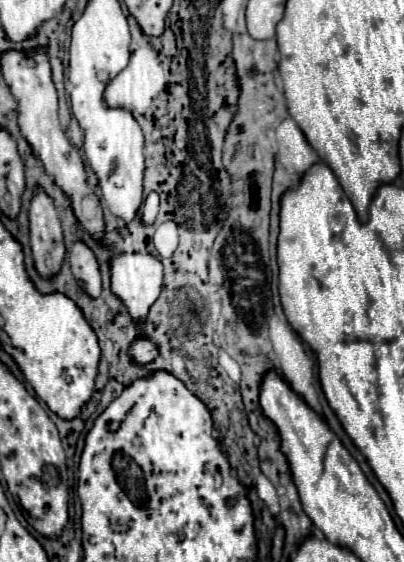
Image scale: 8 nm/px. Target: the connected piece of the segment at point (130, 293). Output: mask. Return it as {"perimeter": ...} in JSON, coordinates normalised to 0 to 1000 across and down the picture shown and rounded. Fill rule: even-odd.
{"perimeter":[[[304,450],[304,454],[280,457],[275,514],[314,543],[314,550],[334,571],[349,571],[369,557],[369,546],[384,539],[384,532],[399,521],[399,507],[403,507],[403,472],[389,457],[379,457],[369,450],[324,450],[324,454]]]}

